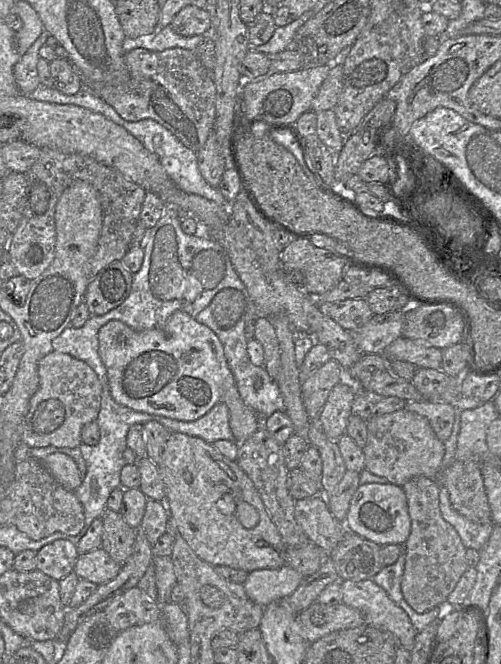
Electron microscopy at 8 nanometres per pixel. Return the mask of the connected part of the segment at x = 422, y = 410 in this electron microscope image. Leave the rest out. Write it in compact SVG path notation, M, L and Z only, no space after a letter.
M422 400L406 402L404 409L426 418L440 441L445 442L450 437L456 414L454 405Z

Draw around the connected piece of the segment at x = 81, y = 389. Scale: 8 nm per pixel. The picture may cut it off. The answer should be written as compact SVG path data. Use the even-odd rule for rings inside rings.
M52 351L38 363L39 388L31 397L28 411L20 424L20 442L31 448L69 447L82 443L81 430L89 422L96 421L101 400L101 383L95 371L84 361L69 354Z

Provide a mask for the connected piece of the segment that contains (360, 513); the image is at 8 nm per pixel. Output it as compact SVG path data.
M363 484L353 494L345 526L355 534L380 546L404 545L411 530L407 499L400 486L393 484Z

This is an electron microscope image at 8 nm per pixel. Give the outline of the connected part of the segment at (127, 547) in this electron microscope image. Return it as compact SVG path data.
M106 508L100 518L103 522L101 547L115 562L123 565L133 552L137 530L125 521L120 511Z

